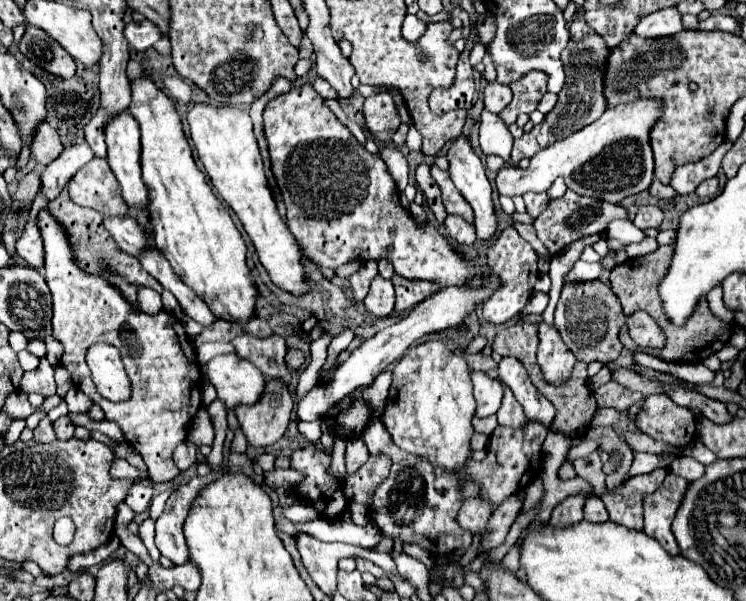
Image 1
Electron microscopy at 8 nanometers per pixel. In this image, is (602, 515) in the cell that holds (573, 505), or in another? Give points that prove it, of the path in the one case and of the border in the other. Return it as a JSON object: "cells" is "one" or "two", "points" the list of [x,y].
{"cells":"two","points":[[584,519],[583,509],[585,506],[585,501],[588,499],[589,493]]}

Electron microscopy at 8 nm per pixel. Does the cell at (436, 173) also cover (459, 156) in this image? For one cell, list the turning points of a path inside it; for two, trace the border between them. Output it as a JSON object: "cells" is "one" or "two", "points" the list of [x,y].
{"cells":"two","points":[[447,170],[450,172],[454,186],[456,186],[460,194],[464,196],[472,207],[474,215],[473,225]]}

